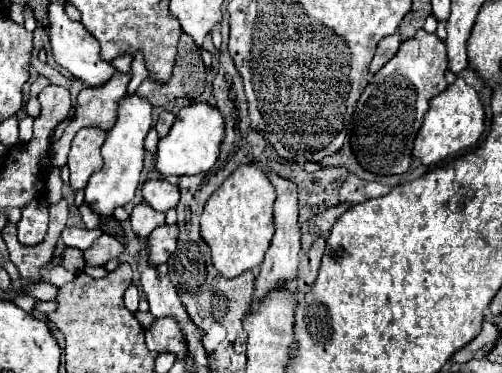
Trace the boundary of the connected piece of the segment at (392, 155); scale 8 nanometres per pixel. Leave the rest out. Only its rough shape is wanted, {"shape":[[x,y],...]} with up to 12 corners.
{"shape":[[444,42],[400,44],[356,110],[364,170],[402,174],[430,98],[448,88]]}

